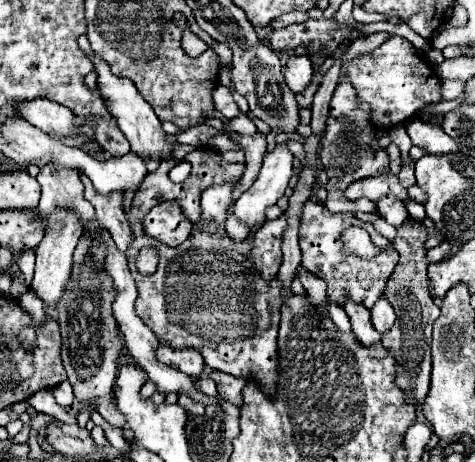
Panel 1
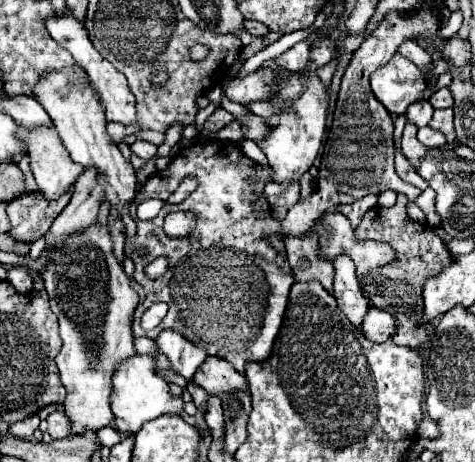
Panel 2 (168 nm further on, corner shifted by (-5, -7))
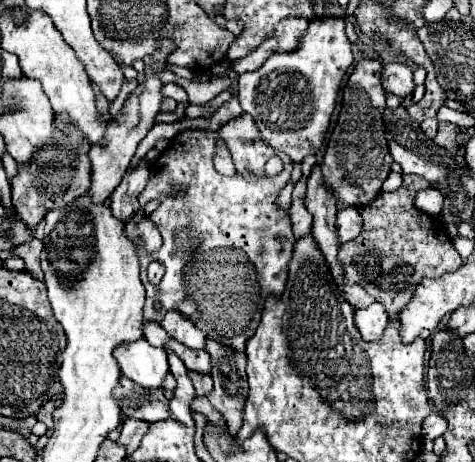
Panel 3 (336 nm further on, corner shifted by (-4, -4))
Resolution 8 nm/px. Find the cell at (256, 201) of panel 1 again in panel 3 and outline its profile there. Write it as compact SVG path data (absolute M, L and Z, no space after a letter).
M338 16L316 18L310 22L296 50L274 52L256 72L238 76L240 106L254 118L266 144L286 152L292 162L302 162L304 156L320 150L336 106L340 82L352 62L352 44L344 34L344 20Z

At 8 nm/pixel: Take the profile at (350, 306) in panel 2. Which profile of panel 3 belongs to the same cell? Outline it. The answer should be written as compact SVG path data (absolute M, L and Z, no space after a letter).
M316 164L308 176L308 192L306 192L306 208L314 218L312 224L312 234L322 250L322 254L326 256L328 264L330 264L330 272L336 280L338 286L342 286L342 276L344 276L344 268L342 264L336 260L336 252L338 252L338 238L336 238L336 198L332 196L332 192L328 190L328 186L324 184L322 178L322 170Z

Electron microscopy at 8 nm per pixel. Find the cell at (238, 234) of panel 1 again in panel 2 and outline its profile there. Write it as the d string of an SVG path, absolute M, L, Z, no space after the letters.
M249 115L243 119L237 119L239 123L243 123L245 127L245 137L253 139L255 143L259 143L261 139L265 139L265 135L269 135L269 119L265 117L257 117L257 115Z

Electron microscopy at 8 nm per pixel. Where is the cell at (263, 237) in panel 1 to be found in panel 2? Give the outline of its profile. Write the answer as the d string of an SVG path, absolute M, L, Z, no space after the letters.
M431 9L419 11L389 11L383 21L373 29L373 33L361 43L361 47L353 53L353 59L343 75L341 91L337 97L333 123L329 129L329 137L325 143L325 151L321 157L319 175L315 179L315 191L307 197L297 201L287 217L281 221L281 233L285 237L301 237L313 229L315 221L329 209L341 203L353 203L369 193L383 193L393 189L395 193L407 195L411 201L421 193L417 187L399 179L393 169L393 121L385 107L373 97L369 87L369 75L385 65L397 47L405 39L433 39L441 27L439 17L433 15Z

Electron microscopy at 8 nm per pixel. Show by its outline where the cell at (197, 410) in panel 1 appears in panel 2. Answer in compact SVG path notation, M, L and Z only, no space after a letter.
M187 383L187 391L189 391L191 401L195 403L195 407L197 407L199 411L205 411L205 407L207 407L207 403L205 403L207 391L203 391L203 389L201 389L199 385L195 385L195 383Z

